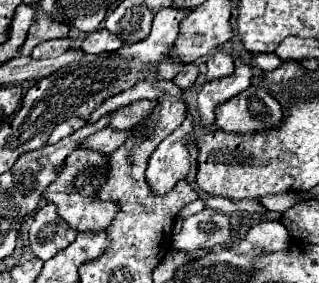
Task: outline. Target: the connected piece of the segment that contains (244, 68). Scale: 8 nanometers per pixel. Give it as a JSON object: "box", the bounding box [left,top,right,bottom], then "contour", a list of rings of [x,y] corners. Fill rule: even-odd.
{"box":[198,60,250,128],"contour":[[[236,60],[236,70],[228,78],[206,82],[204,88],[198,94],[198,112],[200,112],[200,124],[202,128],[210,128],[214,124],[214,110],[228,102],[230,98],[238,96],[240,92],[250,88],[250,66],[242,60]]]}

